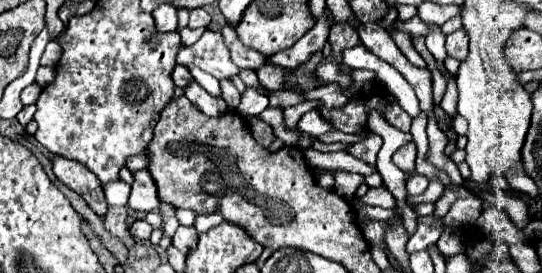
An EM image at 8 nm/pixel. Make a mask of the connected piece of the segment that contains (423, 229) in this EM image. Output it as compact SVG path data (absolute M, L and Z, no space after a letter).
M432 214L430 216L418 216L416 224L418 224L418 228L416 228L414 236L410 236L410 240L406 242L408 254L426 250L428 246L436 244L440 238L440 232L444 230L444 220L432 216Z

